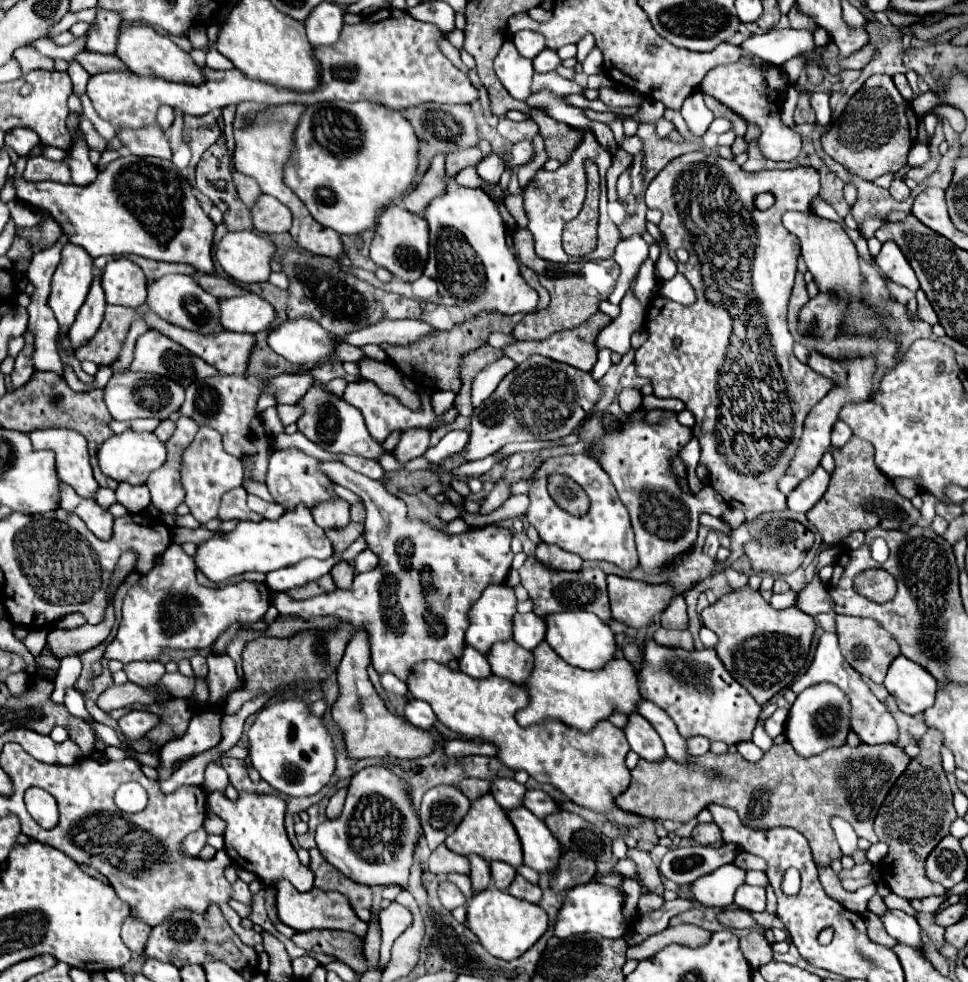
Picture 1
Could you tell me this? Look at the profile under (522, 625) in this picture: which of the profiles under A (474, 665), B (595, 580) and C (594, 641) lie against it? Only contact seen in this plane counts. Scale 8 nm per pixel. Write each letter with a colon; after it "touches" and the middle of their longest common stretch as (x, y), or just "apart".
A: apart
B: touches (537, 614)
C: touches (545, 628)

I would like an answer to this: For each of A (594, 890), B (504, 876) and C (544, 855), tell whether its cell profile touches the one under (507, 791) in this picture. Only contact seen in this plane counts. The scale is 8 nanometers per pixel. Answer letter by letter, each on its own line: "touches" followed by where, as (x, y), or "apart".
A: apart
B: apart
C: touches (513, 808)

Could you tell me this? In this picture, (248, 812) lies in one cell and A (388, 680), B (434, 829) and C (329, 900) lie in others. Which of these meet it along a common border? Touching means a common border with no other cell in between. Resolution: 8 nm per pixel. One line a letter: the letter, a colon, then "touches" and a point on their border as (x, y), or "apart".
A: apart
B: apart
C: touches (292, 884)

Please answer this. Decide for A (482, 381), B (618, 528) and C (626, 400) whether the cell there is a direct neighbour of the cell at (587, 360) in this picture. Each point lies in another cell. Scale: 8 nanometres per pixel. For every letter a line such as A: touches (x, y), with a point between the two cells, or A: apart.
A: touches (510, 358)
B: apart
C: apart

